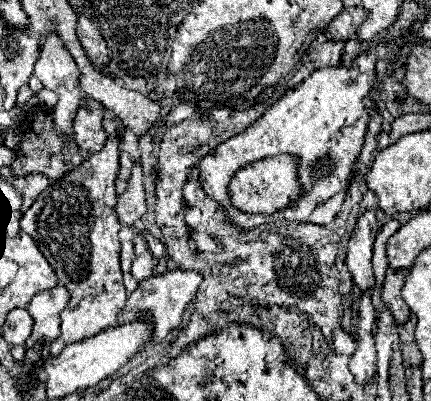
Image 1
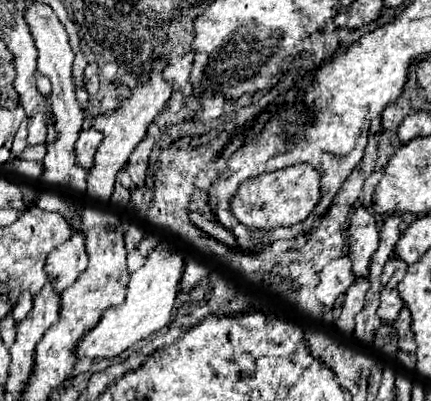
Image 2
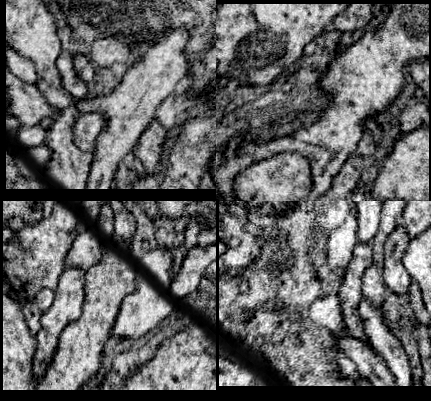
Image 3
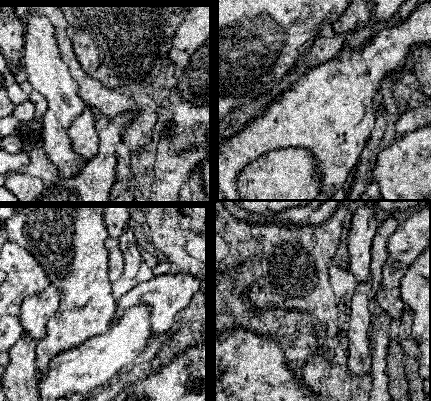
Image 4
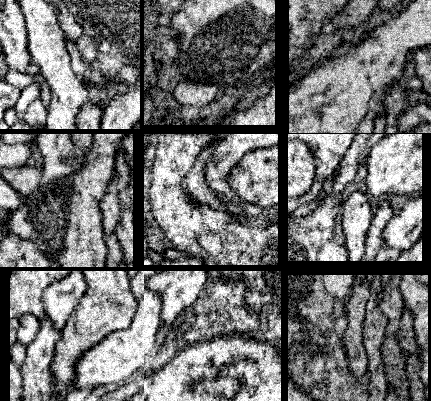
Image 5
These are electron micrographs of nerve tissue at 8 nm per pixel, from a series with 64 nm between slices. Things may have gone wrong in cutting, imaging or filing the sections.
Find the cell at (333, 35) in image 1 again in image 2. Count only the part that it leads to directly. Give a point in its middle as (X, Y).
(366, 9)

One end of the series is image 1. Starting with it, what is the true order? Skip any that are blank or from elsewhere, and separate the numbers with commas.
1, 4, 5, 2, 3

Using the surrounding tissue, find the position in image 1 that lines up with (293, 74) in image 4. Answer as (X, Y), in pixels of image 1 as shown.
(290, 76)

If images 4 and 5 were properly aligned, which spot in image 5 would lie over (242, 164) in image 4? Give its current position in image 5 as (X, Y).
(229, 163)

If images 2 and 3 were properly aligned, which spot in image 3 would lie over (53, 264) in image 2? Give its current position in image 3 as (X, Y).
(67, 264)

